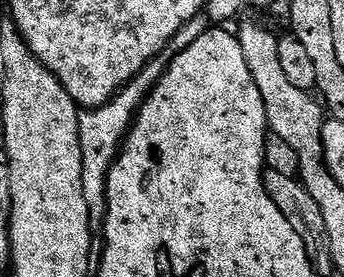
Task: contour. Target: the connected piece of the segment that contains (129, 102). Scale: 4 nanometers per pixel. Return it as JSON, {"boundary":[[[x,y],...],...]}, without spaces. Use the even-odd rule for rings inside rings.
{"boundary":[[[168,53],[156,54],[111,101],[94,110],[85,110],[81,114],[79,144],[83,148],[83,192],[89,205],[89,217],[94,227],[101,228],[105,224],[105,213],[107,212],[105,189],[109,170],[120,154],[121,145],[124,144],[125,137],[129,135],[129,130],[133,127],[133,120],[137,117],[142,104],[145,103],[146,96],[153,91],[155,84],[163,76],[163,72],[169,69],[169,59]]]}

